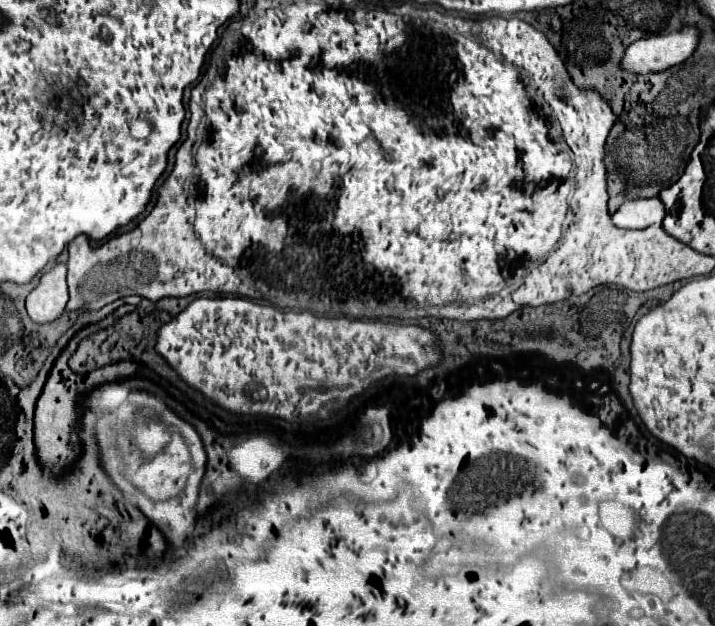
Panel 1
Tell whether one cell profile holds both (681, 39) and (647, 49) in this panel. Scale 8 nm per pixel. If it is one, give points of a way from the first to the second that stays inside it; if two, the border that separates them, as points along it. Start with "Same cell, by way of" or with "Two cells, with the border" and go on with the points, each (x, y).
Same cell, by way of (664, 43)

